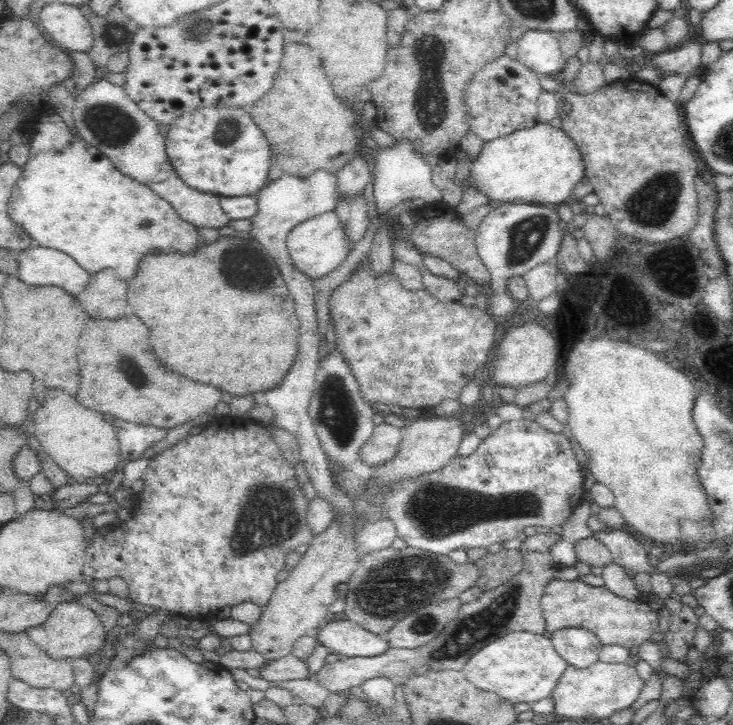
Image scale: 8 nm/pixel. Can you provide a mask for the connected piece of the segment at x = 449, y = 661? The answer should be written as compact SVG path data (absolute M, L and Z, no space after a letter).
M530 550L523 554L521 571L508 582L483 591L468 604L463 604L457 615L444 627L444 630L432 641L416 648L388 648L379 656L348 657L344 662L338 660L334 664L324 664L316 672L316 680L332 693L342 693L354 686L361 686L371 678L389 678L396 687L406 684L408 678L424 672L440 672L440 670L460 670L468 660L476 654L476 650L488 644L494 638L500 638L510 632L533 632L542 634L546 619L541 609L541 596L545 586L553 578L552 571L558 568L557 562L547 552Z

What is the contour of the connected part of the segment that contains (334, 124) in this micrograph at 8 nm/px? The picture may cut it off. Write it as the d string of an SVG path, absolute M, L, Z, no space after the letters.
M304 42L284 43L283 53L272 88L249 109L270 145L272 158L267 183L279 180L282 174L298 179L310 177L320 168L336 174L360 152L359 118L352 107L336 98L313 48Z

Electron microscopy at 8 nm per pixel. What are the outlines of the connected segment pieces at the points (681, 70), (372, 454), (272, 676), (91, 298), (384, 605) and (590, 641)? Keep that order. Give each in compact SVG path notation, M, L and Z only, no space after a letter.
M688 42L676 50L655 53L649 57L646 64L673 74L686 74L701 64L702 45L698 42Z
M385 422L375 426L372 433L372 437L359 451L360 463L366 463L371 467L392 460L398 454L403 438L403 431Z
M288 654L283 658L278 658L268 662L260 669L260 678L280 684L284 680L308 679L308 662L304 662L294 655Z
M102 269L93 274L90 284L76 296L90 318L114 320L132 314L126 302L126 281L120 280L114 270Z
M408 546L401 550L383 548L359 557L356 570L347 582L343 613L346 619L368 632L385 637L396 622L407 614L426 604L456 598L473 587L478 578L478 569L470 561L460 564L452 561L448 555Z
M561 628L552 633L551 643L558 655L576 668L595 664L603 647L598 637L584 628Z

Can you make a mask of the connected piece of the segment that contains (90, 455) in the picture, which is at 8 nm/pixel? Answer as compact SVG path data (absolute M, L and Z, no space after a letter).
M48 390L44 405L31 415L29 424L44 453L78 484L101 481L107 472L118 469L121 453L116 431L102 413L88 410L60 390Z

